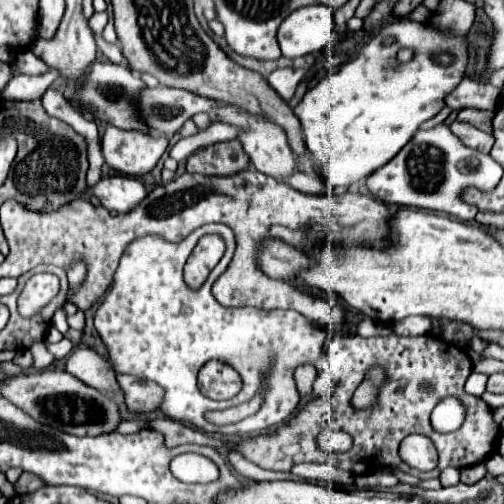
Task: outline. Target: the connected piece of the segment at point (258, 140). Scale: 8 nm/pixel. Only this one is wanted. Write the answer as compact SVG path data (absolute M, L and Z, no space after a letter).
M220 103L220 107L214 109L214 115L218 115L224 123L232 123L232 125L238 125L238 127L244 129L244 133L238 139L244 145L244 151L248 153L252 165L258 171L262 171L262 173L278 179L278 181L286 181L294 173L296 155L292 153L292 149L290 149L290 145L286 141L286 135L284 135L284 131L280 127L274 127L274 123L270 123L270 121L266 121L262 117L254 117L254 115L246 113L244 109L230 107L226 103Z

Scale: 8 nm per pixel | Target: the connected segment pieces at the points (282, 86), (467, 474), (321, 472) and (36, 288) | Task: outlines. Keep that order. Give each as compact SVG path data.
M276 69L274 73L270 73L268 83L280 93L280 97L288 103L292 101L298 83L302 81L302 77L306 75L304 69Z
M478 463L478 465L472 465L472 467L464 467L462 469L462 483L476 483L480 481L484 475L486 475L486 465L484 463Z
M300 463L300 465L294 465L290 471L306 481L324 481L338 487L354 485L354 475L350 471L344 471L328 463Z
M36 273L24 285L18 297L18 313L22 317L32 317L50 303L50 297L58 293L58 281L50 279L50 273Z

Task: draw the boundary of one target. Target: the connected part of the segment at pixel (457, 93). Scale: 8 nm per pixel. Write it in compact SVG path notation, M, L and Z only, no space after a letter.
M464 79L448 97L446 97L446 105L450 109L466 109L466 107L476 107L476 109L496 109L498 103L498 95L500 91L490 85L490 83L476 83L472 79Z

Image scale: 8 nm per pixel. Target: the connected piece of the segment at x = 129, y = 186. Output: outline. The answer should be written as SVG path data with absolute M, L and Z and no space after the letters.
M112 175L100 179L94 187L86 187L84 193L84 197L96 197L108 211L128 213L146 197L146 187L134 177Z

